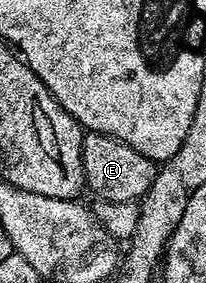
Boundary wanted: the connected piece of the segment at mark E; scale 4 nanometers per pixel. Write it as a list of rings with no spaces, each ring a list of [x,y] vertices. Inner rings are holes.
[[[91,130],[84,135],[81,142],[81,166],[83,167],[83,183],[91,188],[92,197],[109,202],[136,202],[153,186],[153,178],[157,171],[156,161],[145,158],[133,146],[121,142],[112,136],[106,136],[101,130]]]

